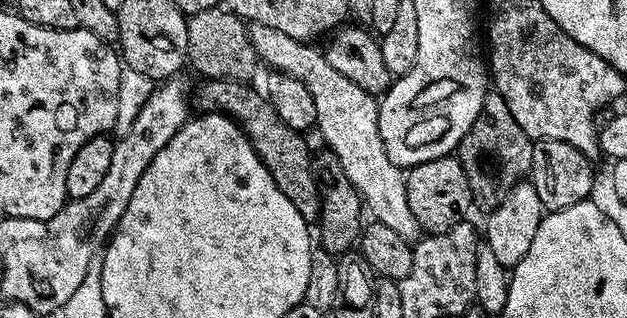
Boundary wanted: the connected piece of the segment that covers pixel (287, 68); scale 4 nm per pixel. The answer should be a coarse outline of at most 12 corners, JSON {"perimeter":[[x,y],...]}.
{"perimeter":[[249,24],[259,60],[314,97],[318,132],[363,208],[415,238],[377,98],[315,44]]}

